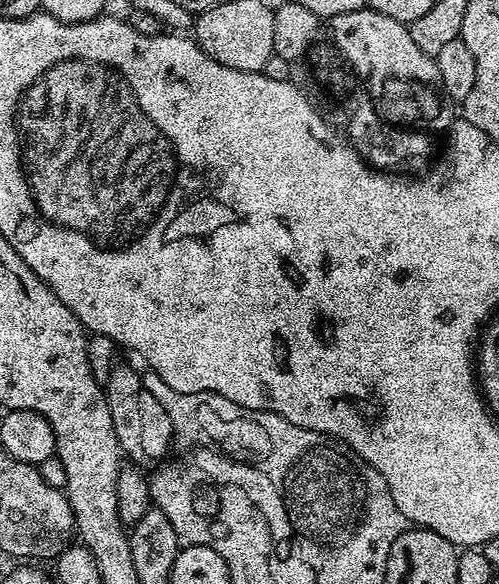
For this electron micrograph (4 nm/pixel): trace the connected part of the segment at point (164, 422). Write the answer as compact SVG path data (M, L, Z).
M114 365L107 376L104 395L110 404L110 420L114 420L114 436L118 436L127 461L140 468L147 468L151 462L163 463L174 446L172 421L154 392L144 386L141 371L132 366Z

